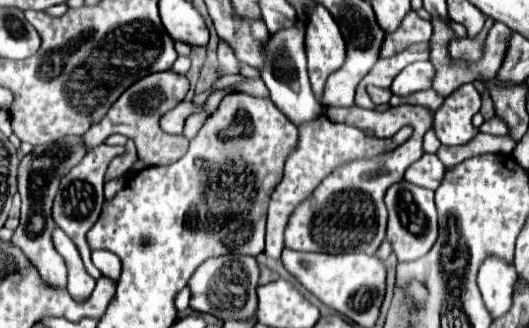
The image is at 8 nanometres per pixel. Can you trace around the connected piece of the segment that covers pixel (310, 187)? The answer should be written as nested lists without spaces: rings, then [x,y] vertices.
[[[320,115],[318,119],[302,125],[298,131],[300,131],[298,147],[286,161],[284,179],[274,189],[272,199],[270,199],[270,209],[268,209],[266,251],[264,253],[268,257],[274,257],[274,259],[278,259],[282,249],[284,249],[284,229],[286,229],[286,223],[288,223],[290,215],[294,213],[294,209],[304,199],[308,199],[314,193],[314,189],[322,183],[324,177],[328,177],[336,167],[340,167],[344,163],[350,163],[350,161],[356,161],[356,159],[370,159],[370,157],[376,157],[380,153],[392,151],[392,149],[400,147],[404,141],[408,141],[410,135],[412,135],[410,127],[402,127],[390,139],[376,139],[376,137],[364,135],[358,127],[350,127],[350,125],[344,125],[344,123],[332,123],[326,115]]]

